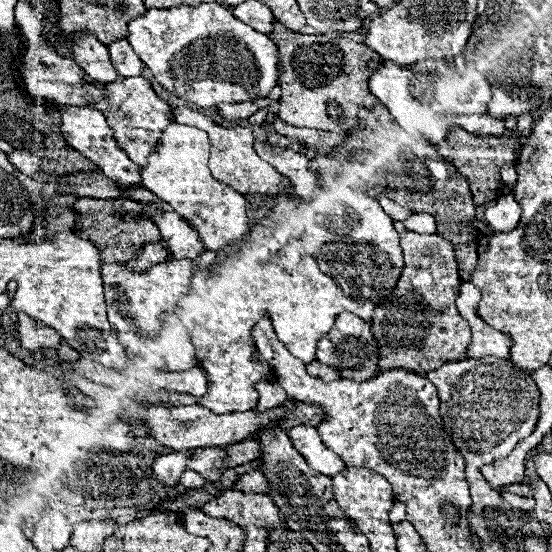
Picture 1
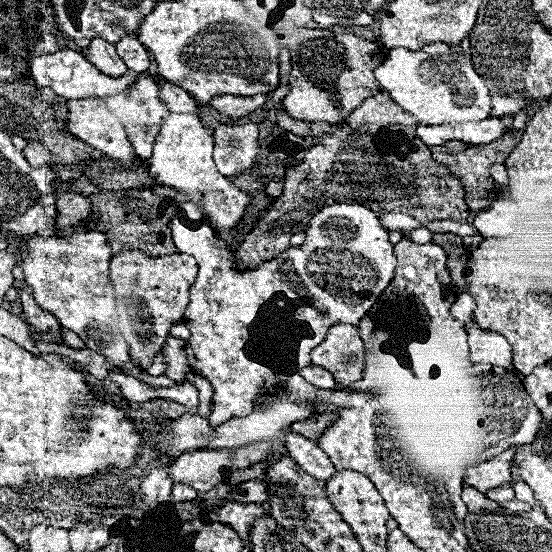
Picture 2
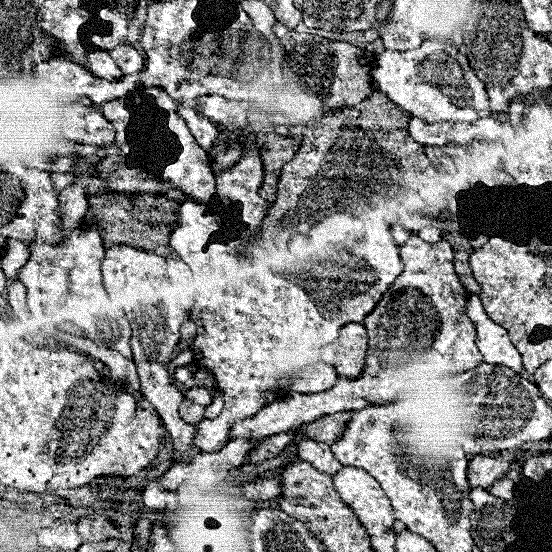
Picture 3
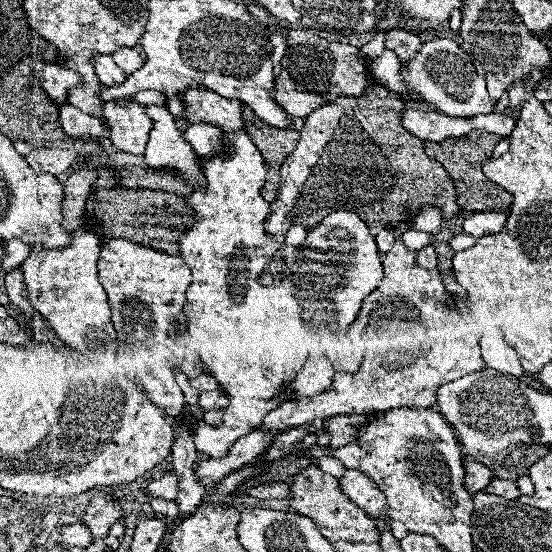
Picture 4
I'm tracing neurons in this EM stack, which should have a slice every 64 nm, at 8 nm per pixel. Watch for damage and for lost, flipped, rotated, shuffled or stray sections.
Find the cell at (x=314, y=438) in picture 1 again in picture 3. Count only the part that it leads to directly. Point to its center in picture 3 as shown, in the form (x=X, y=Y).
(x=319, y=454)

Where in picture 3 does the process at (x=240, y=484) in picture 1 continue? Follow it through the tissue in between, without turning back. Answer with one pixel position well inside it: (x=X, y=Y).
(x=262, y=489)

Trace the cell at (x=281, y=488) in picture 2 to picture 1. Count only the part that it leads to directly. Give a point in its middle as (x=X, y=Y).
(x=309, y=505)

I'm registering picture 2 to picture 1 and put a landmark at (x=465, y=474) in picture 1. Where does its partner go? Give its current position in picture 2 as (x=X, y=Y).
(x=458, y=481)

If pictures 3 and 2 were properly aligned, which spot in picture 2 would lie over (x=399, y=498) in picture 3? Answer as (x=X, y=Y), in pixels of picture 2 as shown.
(x=392, y=501)

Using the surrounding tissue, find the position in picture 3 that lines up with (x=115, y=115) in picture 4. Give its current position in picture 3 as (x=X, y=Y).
(x=116, y=117)

